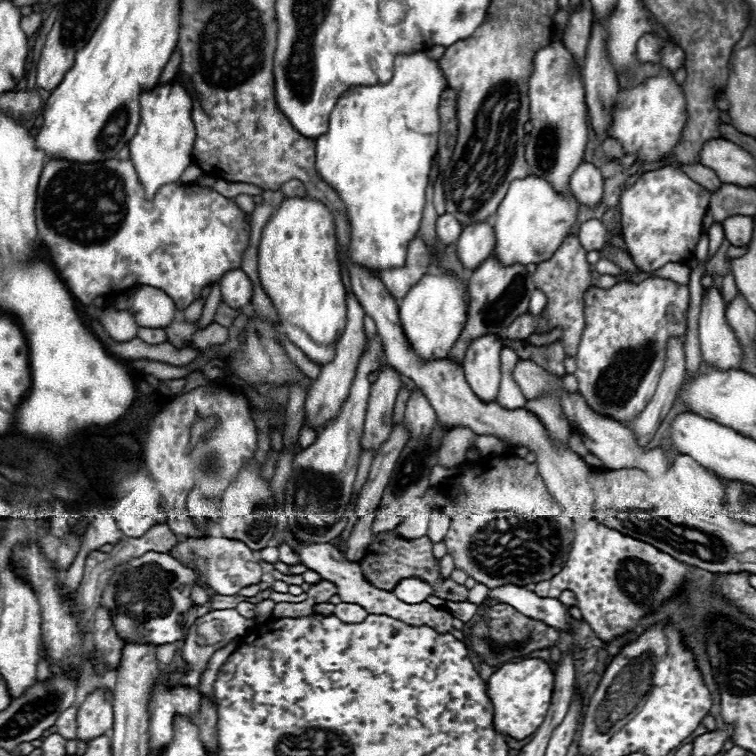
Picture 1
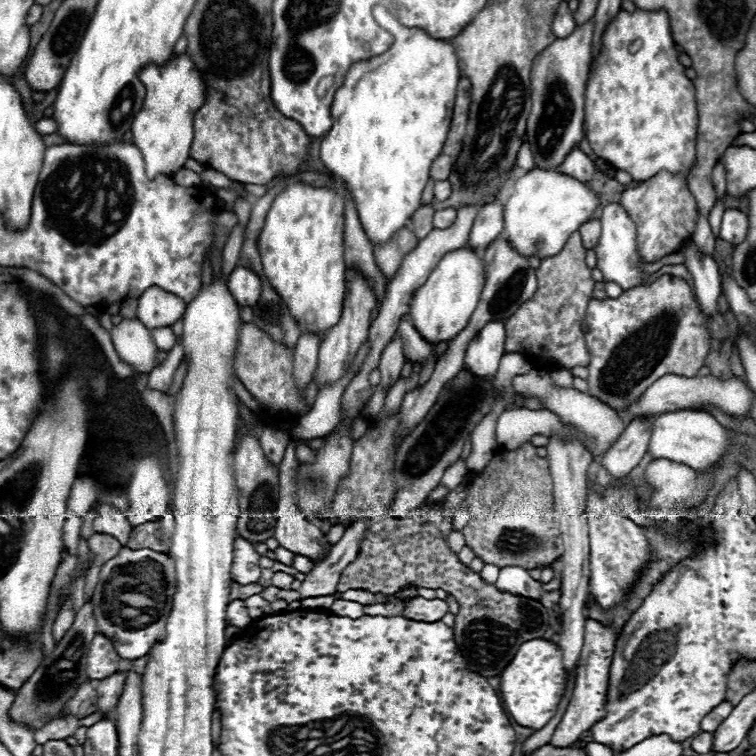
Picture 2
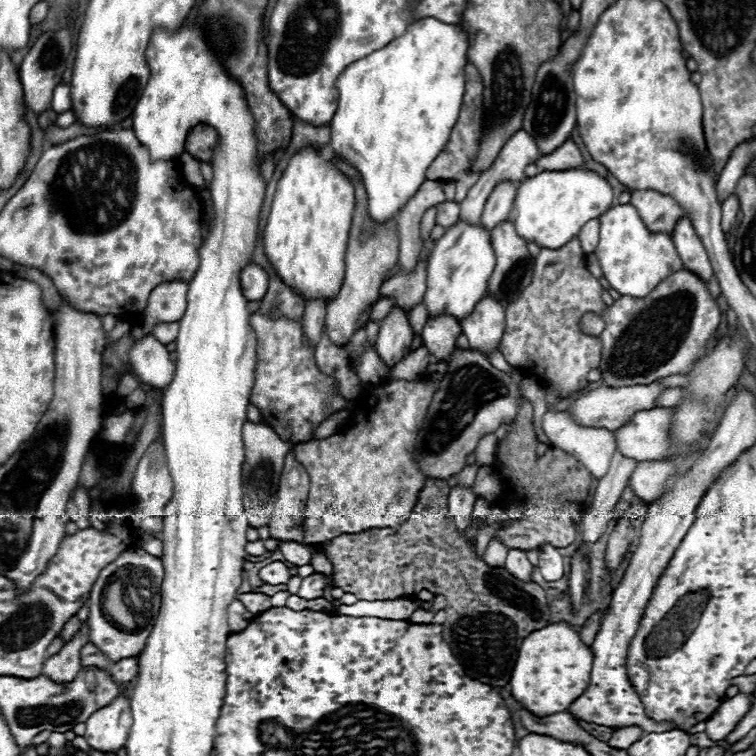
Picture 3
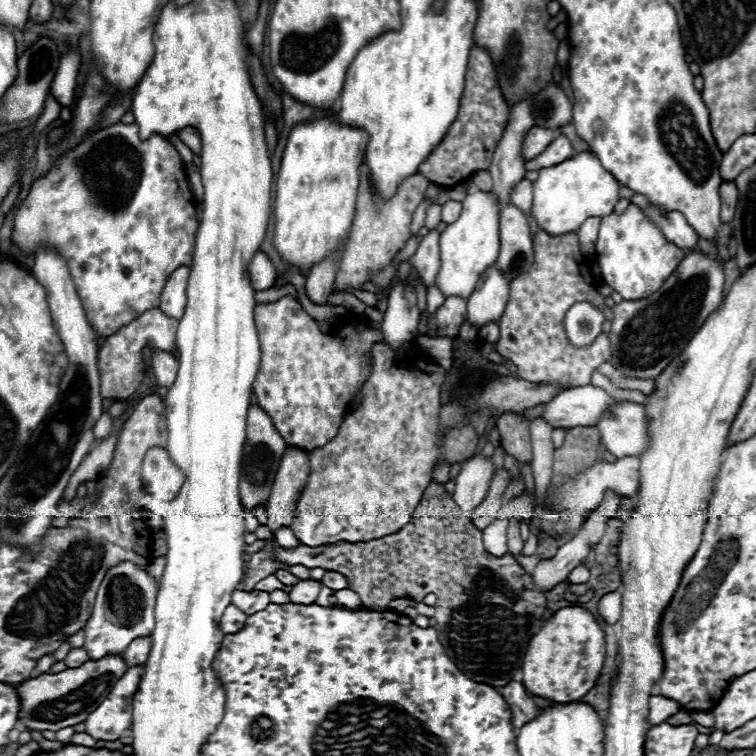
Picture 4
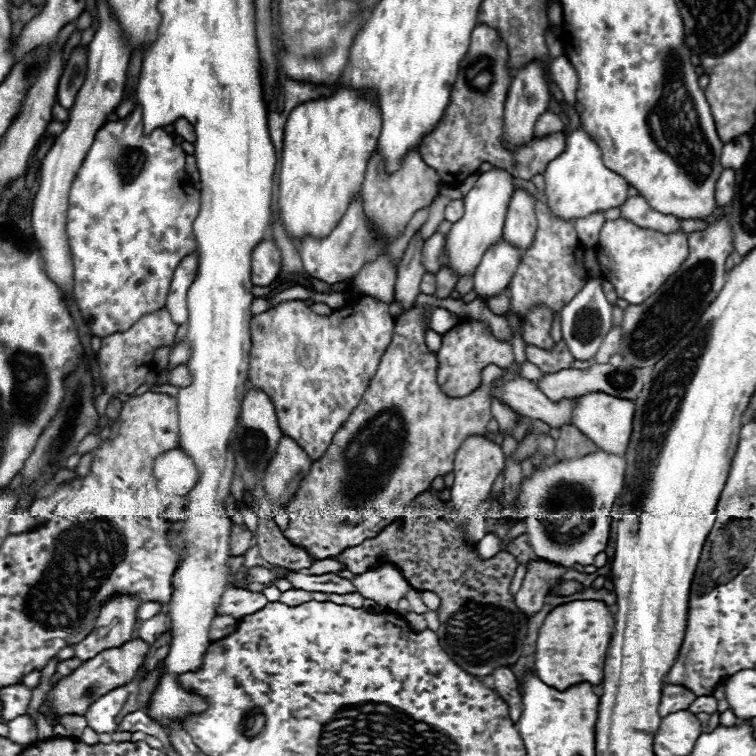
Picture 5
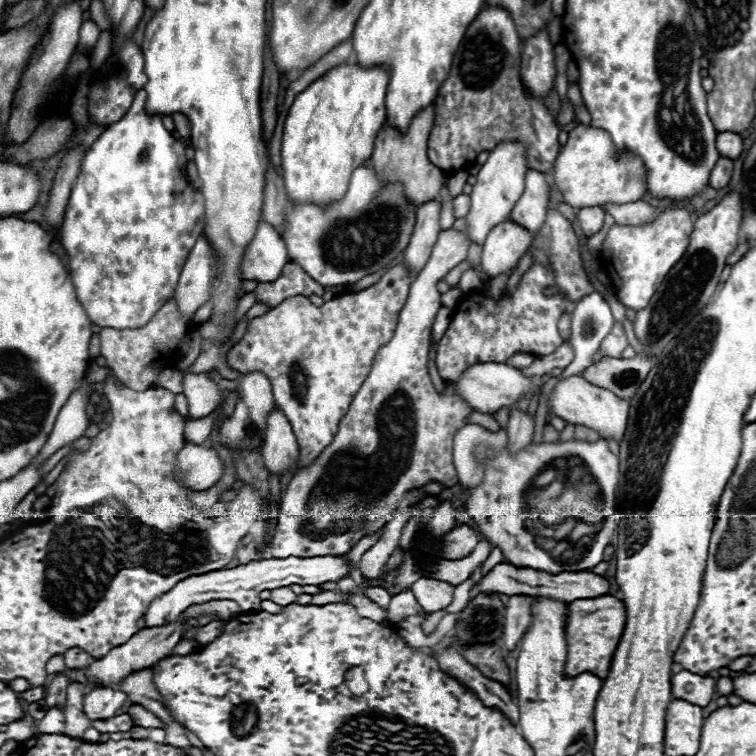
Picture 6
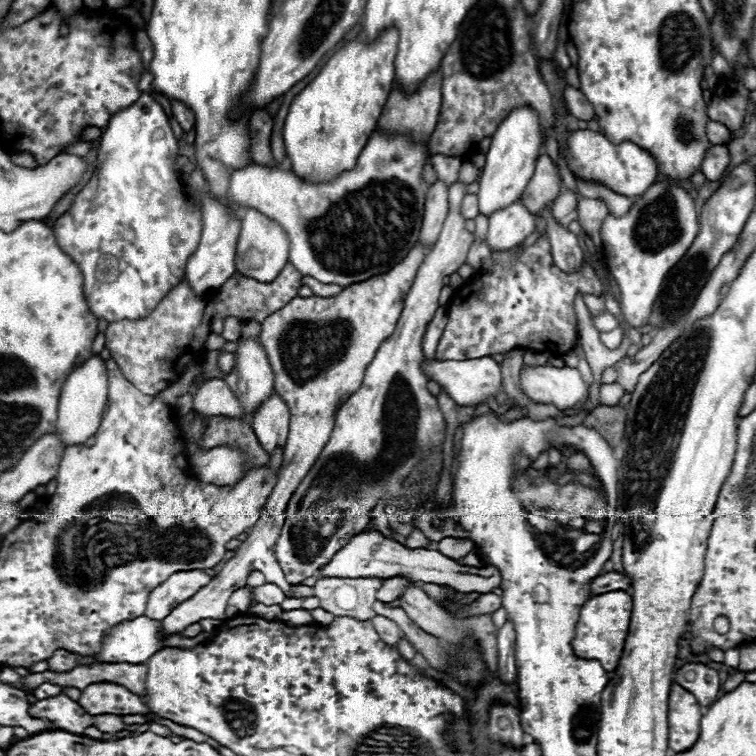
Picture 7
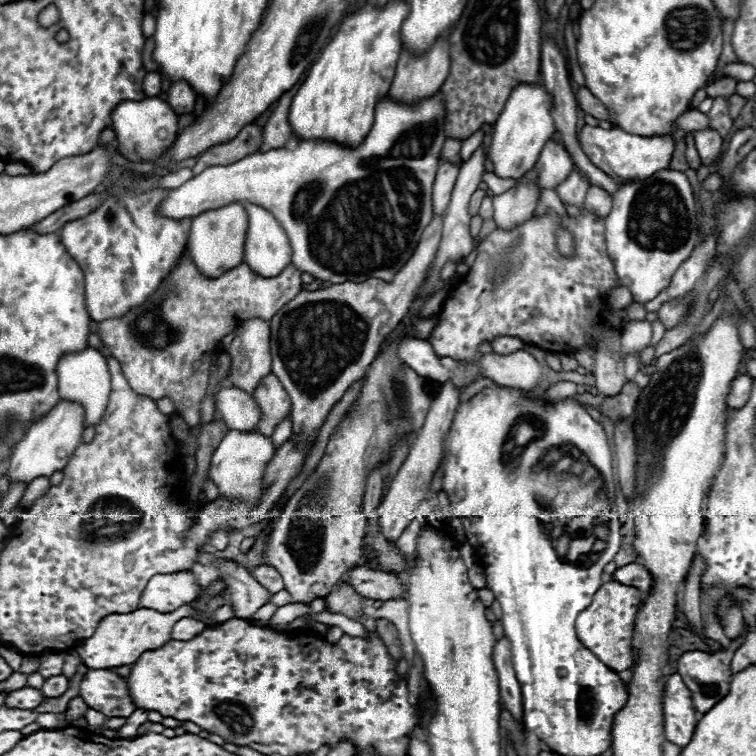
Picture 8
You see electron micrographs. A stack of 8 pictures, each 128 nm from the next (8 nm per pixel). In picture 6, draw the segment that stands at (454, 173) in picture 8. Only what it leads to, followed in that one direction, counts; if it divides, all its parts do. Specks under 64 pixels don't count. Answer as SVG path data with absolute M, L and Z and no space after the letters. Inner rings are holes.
M428 200L420 204L416 212L416 232L412 232L412 240L404 250L404 262L412 272L420 272L424 268L436 240L440 234L440 202Z

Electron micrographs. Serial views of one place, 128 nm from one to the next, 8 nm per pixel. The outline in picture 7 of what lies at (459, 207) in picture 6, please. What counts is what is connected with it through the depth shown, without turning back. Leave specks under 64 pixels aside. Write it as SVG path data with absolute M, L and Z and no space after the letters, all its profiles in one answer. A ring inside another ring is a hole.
M468 194L464 198L462 212L464 212L464 218L476 218L478 216L478 196L476 194Z

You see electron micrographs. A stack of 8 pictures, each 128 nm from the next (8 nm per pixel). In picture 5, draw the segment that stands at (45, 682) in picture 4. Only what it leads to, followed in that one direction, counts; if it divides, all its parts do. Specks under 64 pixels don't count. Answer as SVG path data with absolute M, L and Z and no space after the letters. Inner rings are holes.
M132 638L118 648L108 648L104 652L100 652L98 656L94 656L92 660L88 660L80 668L76 668L76 672L72 672L72 676L58 680L58 684L48 692L46 702L52 704L52 710L56 712L58 718L62 718L64 714L84 714L88 710L88 704L92 704L92 700L100 698L102 694L106 694L114 688L126 686L138 674L138 670L144 666L144 658L146 658L148 650L150 650L150 644L146 644L140 638Z

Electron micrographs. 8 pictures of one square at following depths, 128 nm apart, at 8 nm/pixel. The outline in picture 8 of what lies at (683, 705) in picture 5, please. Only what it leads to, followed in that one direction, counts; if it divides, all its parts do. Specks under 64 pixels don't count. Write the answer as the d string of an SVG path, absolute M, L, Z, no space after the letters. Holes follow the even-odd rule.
M692 650L680 656L678 672L692 692L696 712L706 714L730 690L732 654L726 650L700 652Z

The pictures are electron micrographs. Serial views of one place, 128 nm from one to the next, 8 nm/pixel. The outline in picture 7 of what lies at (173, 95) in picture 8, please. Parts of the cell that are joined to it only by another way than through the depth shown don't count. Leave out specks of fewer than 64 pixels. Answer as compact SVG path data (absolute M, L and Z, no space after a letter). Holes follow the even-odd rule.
M172 100L172 112L174 112L174 118L178 120L178 124L182 126L184 132L188 132L192 126L194 126L194 112L180 100Z

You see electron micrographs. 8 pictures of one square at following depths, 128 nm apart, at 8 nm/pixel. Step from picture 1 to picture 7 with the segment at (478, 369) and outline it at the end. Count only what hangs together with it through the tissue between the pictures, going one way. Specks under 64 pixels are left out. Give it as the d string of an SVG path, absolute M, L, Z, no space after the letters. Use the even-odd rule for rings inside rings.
M516 200L510 206L496 210L490 216L488 226L488 246L490 250L508 250L516 244L522 244L526 236L534 230L536 218L528 212L528 208Z

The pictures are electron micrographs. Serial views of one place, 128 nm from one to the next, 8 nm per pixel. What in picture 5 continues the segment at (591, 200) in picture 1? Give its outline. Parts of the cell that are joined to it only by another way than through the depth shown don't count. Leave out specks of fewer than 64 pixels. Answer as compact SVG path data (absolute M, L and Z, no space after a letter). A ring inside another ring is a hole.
M476 24L470 36L470 50L460 62L458 76L450 92L450 104L446 106L440 122L420 144L422 160L438 172L446 186L460 184L470 174L474 174L482 162L508 168L516 178L532 180L564 152L566 136L562 132L532 138L514 152L504 146L504 102L508 98L510 82L512 76L508 72L506 42L500 38L496 28Z

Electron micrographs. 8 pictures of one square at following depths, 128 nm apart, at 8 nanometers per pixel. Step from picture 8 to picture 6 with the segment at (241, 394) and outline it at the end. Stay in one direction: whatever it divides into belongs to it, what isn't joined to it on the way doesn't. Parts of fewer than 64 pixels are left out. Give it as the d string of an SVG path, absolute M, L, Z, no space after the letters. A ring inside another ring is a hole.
M186 372L184 374L184 396L188 398L188 410L192 418L204 418L222 404L222 388L214 380L210 380L206 374Z

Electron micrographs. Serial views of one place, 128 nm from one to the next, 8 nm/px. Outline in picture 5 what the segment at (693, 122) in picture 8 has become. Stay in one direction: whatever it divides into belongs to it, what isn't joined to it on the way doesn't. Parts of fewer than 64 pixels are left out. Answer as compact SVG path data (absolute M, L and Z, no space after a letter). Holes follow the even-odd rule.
M742 134L742 136L736 136L734 140L730 142L724 142L722 144L722 156L720 156L720 164L724 168L732 168L732 170L738 170L744 166L744 160L748 158L752 150L752 140L748 134Z

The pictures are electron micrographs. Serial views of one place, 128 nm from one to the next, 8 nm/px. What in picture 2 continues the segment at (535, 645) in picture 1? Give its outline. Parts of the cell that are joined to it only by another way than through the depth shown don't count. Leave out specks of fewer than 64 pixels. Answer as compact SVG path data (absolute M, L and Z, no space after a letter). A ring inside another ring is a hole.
M442 502L420 506L404 518L374 522L360 542L356 560L342 570L338 592L368 590L372 594L392 596L406 586L442 588L460 604L452 632L470 670L484 678L494 678L512 662L512 656L524 640L544 636L548 630L548 608L538 600L500 592L494 584L486 584L470 566L458 562L458 554L454 554L446 544L450 530L452 514L444 510Z

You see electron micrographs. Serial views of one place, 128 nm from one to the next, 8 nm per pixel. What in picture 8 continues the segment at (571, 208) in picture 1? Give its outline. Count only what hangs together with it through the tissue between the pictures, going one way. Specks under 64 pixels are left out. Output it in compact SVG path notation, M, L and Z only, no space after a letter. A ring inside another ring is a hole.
M584 126L580 130L578 142L584 154L592 160L592 164L612 176L618 184L624 184L624 180L646 180L648 176L652 176L652 172L668 168L676 148L676 140L672 136L638 136L622 130L620 126Z

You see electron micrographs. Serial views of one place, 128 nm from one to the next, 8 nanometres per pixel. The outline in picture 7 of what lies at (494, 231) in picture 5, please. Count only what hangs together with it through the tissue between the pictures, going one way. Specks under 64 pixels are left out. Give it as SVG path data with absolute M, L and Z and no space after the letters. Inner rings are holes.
M530 106L512 108L506 120L492 134L492 144L486 152L486 166L480 176L480 192L478 192L480 214L490 216L496 208L504 208L504 204L512 204L512 200L520 198L528 180L534 174L534 164L536 158L540 156L542 140L544 138L536 110L532 110Z

